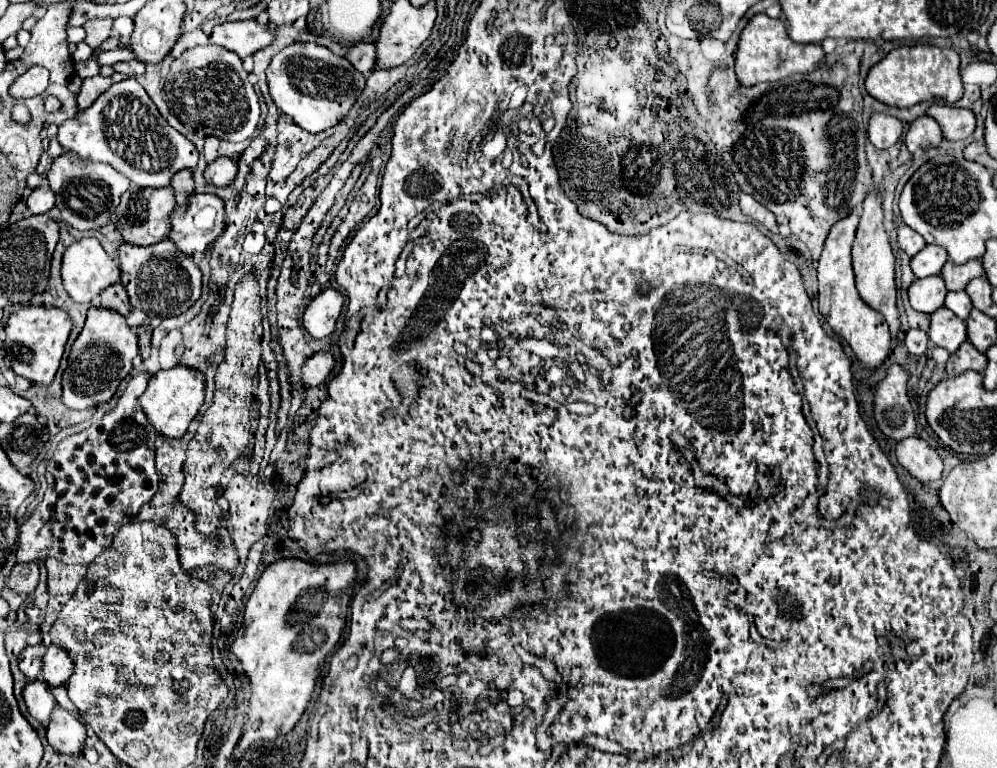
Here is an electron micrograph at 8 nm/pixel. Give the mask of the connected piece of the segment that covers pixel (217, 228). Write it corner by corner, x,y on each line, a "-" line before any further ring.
190,195
186,207
176,207
170,217
170,239
184,255
206,251
224,227
224,201
216,195

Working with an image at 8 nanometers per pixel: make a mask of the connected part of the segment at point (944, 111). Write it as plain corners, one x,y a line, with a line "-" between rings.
934,103
928,109
928,115
934,117
940,123
944,139
948,139
948,141
966,139
976,129
976,115
974,115
972,109
962,109
962,107
950,107
950,105

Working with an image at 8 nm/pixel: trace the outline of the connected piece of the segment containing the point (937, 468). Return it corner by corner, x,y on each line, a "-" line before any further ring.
920,437
898,441
896,457
898,463
918,481
938,481
942,477
942,457

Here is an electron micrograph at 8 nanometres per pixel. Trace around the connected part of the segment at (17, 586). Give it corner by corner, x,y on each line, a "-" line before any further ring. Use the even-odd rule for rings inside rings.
36,561
32,563
24,563
24,565
14,565
10,577
6,579
6,585
20,593
20,595
30,595
40,579
40,567

